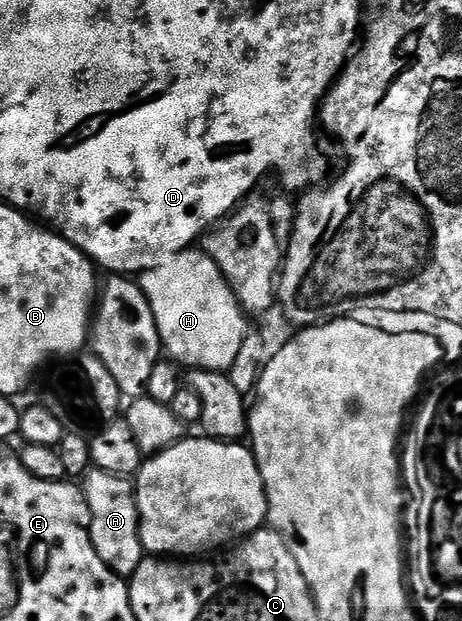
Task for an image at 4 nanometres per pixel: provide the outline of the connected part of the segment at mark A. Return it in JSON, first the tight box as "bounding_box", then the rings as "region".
{"bounding_box":[82,466,146,577],"region":[[[92,466],[82,476],[82,487],[86,502],[90,506],[90,534],[98,558],[102,558],[102,562],[106,562],[106,566],[110,566],[110,570],[114,570],[120,576],[131,577],[132,572],[138,570],[138,566],[146,558],[140,541],[140,511],[136,505],[136,490],[133,481],[122,476],[106,474],[106,470]]]}

